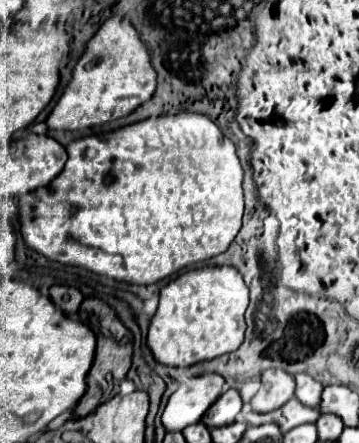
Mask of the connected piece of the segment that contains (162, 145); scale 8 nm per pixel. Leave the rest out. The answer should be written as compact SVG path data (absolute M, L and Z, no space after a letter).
M178 113L172 117L156 117L146 119L116 131L110 131L110 137L104 135L86 135L76 141L72 141L66 147L68 161L62 173L46 187L40 187L32 193L18 197L18 219L20 219L20 233L28 249L36 251L38 255L44 255L50 261L82 267L86 271L92 271L96 275L104 275L116 281L124 281L130 285L150 285L164 277L170 277L178 273L182 267L188 267L192 263L216 257L224 253L234 237L240 231L242 225L242 211L244 211L244 197L242 197L242 167L236 157L234 143L202 113Z

